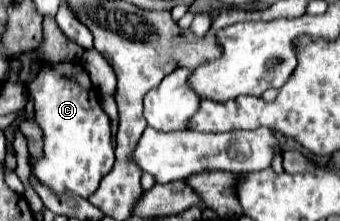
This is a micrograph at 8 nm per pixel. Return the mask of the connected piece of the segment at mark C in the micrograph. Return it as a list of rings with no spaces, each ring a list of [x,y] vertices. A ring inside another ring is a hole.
[[[41,63],[33,81],[27,85],[35,105],[35,121],[43,131],[43,157],[33,165],[33,177],[49,187],[55,195],[73,191],[89,197],[97,191],[99,181],[111,171],[115,163],[111,143],[111,121],[101,107],[101,99],[89,81],[81,63]]]

